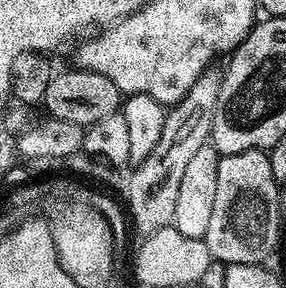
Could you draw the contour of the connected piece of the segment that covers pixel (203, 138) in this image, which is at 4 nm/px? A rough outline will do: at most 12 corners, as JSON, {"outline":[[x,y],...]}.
{"outline":[[209,71],[165,112],[158,147],[129,179],[140,235],[171,226],[178,187],[210,141]]}

